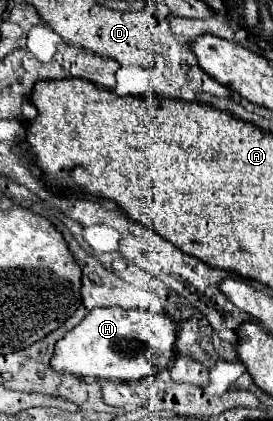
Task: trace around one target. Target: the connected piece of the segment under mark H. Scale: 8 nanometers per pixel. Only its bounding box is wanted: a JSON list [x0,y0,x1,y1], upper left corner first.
[50,307,176,381]

